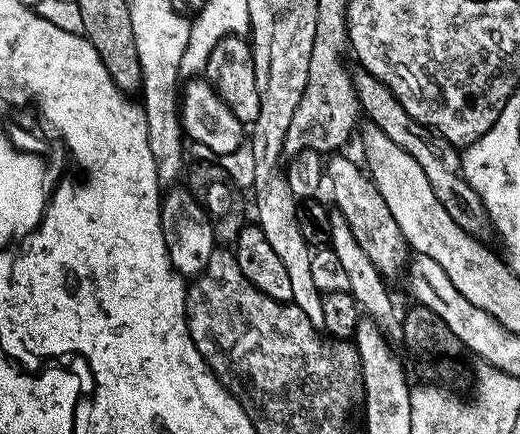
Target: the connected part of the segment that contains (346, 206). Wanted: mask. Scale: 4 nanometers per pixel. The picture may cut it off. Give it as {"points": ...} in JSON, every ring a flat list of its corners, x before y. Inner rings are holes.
{"points":[[344,155,329,156,326,161,326,173,332,184,331,204,334,203,334,209,346,217,354,239,362,251,366,251,381,276,384,279,391,279,399,273,401,276,409,263,410,250,398,223,394,223,394,215,390,215,390,207,386,207,386,199,382,199,378,187,359,164,356,166,350,158,340,156]]}

